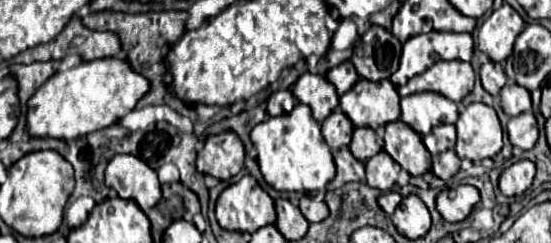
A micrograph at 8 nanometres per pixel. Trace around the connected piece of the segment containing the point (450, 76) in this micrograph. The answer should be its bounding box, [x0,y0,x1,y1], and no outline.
[421,60,475,102]

